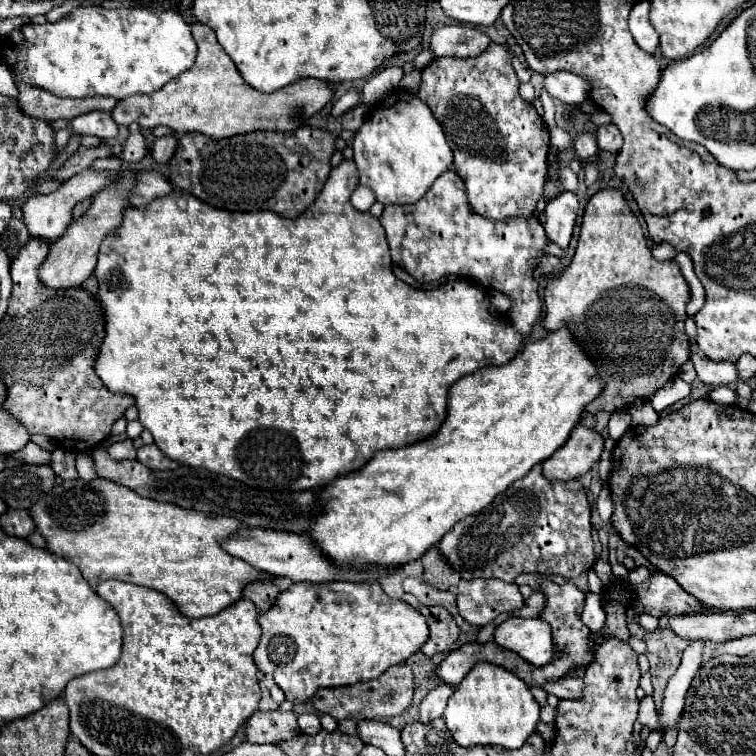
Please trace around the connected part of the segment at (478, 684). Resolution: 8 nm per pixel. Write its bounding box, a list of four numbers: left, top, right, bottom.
[443,663,539,749]

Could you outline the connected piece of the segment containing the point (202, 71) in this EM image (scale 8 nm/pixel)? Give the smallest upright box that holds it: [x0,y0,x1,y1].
[111,23,333,139]

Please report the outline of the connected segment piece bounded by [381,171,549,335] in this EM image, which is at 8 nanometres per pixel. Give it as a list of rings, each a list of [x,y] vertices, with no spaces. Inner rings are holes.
[[[445,171],[433,183],[433,187],[427,191],[425,199],[419,199],[417,203],[405,205],[405,207],[385,207],[383,217],[381,217],[381,225],[387,233],[387,243],[391,249],[393,263],[403,267],[419,283],[431,283],[431,281],[437,281],[445,275],[457,275],[463,279],[481,281],[485,287],[497,289],[513,299],[513,307],[509,311],[511,323],[523,335],[531,333],[533,323],[541,315],[541,301],[537,295],[539,283],[533,277],[533,267],[537,267],[537,257],[543,255],[543,247],[549,243],[539,219],[513,217],[513,219],[493,221],[493,219],[485,219],[485,217],[477,215],[471,209],[471,205],[467,203],[463,179],[455,171]]]

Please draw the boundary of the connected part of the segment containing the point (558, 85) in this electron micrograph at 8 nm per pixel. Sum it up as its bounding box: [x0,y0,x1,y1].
[545,71,589,105]

